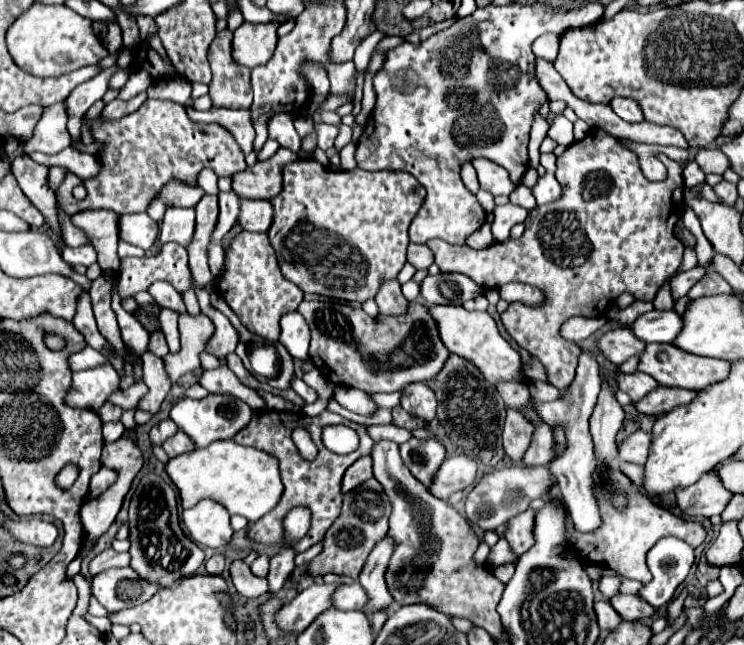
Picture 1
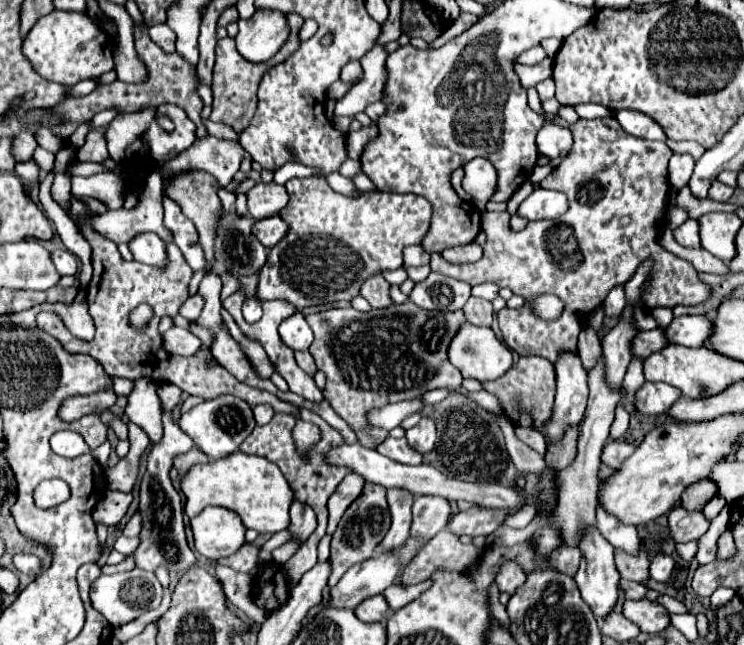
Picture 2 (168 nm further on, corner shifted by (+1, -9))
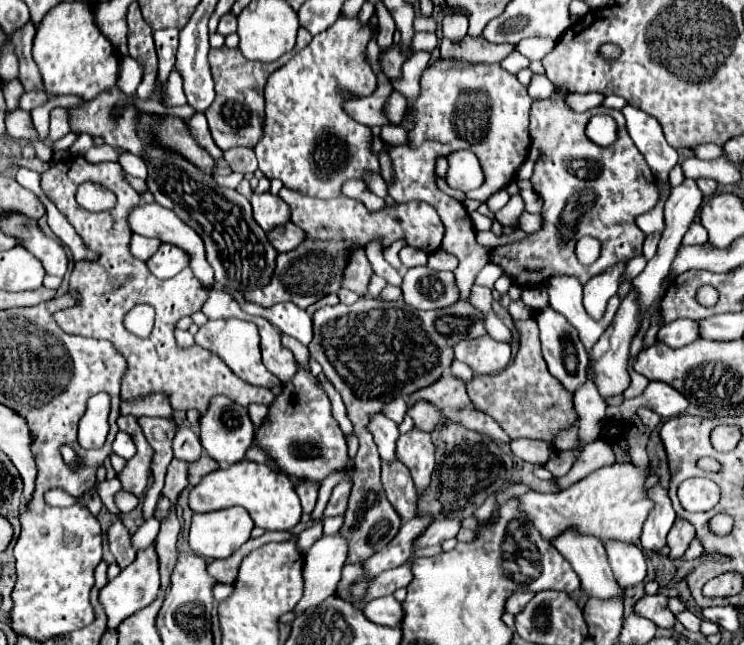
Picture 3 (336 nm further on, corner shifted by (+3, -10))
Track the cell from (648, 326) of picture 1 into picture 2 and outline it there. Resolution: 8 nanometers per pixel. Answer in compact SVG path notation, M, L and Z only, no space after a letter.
M685 315L685 317L675 317L671 325L663 329L665 329L665 337L669 337L669 343L673 345L701 347L711 335L713 323L705 315L695 315L695 317Z

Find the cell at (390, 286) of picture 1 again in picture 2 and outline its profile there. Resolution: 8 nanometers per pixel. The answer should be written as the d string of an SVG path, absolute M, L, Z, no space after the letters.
M373 275L369 281L363 283L361 295L369 301L373 309L385 309L387 305L393 305L393 299L389 295L389 283L383 279L383 275Z

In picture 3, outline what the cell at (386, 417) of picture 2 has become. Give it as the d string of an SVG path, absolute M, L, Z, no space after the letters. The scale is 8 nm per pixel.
M443 372L443 376L435 380L431 386L417 390L417 394L411 394L409 404L415 400L429 400L437 404L447 418L461 422L465 428L473 432L493 436L507 444L511 442L511 438L501 430L501 426L489 414L483 414L469 402L463 380L455 378L451 372Z

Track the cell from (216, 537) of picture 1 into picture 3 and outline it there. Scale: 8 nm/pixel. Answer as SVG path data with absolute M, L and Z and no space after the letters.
M243 508L193 514L189 544L203 558L229 558L249 540L253 526L251 516Z

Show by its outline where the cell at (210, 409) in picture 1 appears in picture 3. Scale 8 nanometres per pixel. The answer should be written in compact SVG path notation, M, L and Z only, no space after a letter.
M213 396L209 410L199 420L201 444L207 450L207 454L211 458L215 458L221 466L237 464L245 458L245 452L249 450L249 446L253 442L253 432L255 432L255 426L249 420L247 408L231 402L227 396Z

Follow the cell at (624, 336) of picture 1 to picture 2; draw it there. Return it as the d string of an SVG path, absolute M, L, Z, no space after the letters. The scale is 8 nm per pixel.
M663 329L637 333L637 337L633 337L633 359L647 359L651 353L659 351L665 345L667 339L663 335Z

